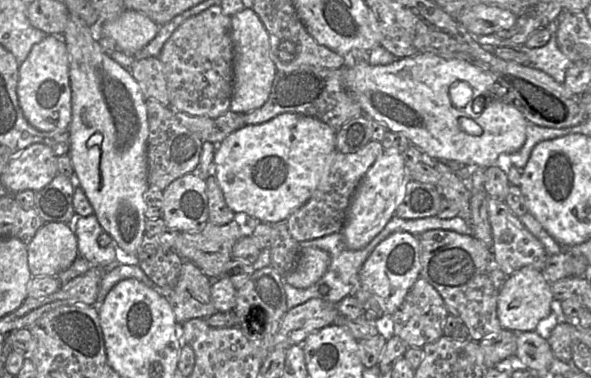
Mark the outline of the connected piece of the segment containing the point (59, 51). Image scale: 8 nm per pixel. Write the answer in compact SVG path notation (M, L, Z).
M47 35L32 47L19 67L18 102L28 123L39 131L69 131L72 119L69 64L69 54L62 37Z

